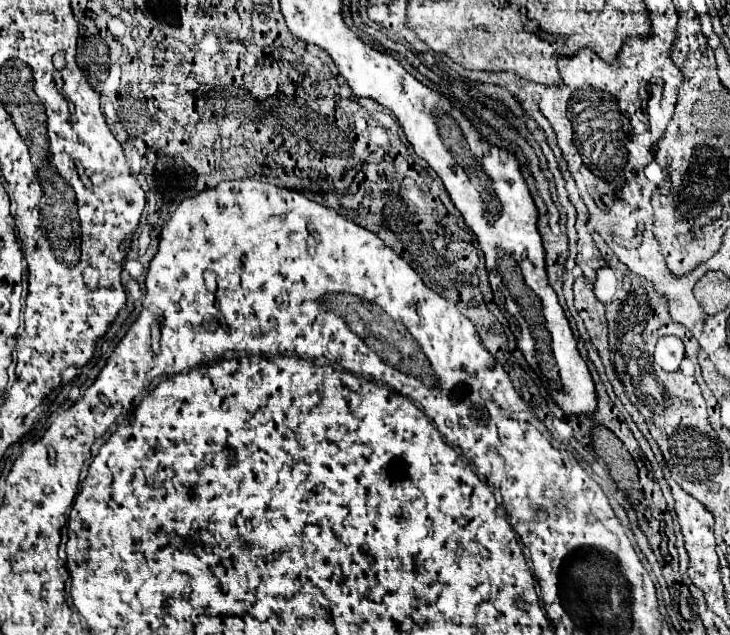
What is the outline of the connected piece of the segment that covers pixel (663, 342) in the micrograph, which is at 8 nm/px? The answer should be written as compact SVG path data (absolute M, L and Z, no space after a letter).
M664 336L658 340L656 350L654 350L654 360L656 364L660 364L662 370L666 372L678 370L682 358L684 358L684 344L678 338Z

